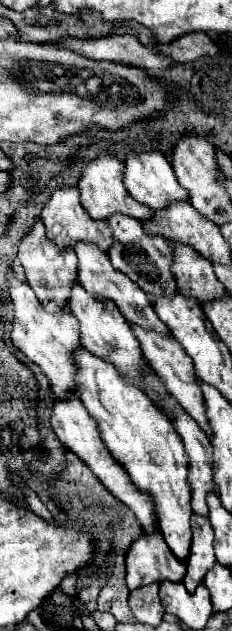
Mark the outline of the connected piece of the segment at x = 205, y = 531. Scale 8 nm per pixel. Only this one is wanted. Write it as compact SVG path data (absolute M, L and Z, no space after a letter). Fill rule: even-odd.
M192 513L190 525L192 525L192 545L190 545L190 555L186 561L186 577L182 579L182 583L192 593L202 583L204 573L214 565L216 557L212 549L214 533L212 533L208 517L200 513Z

